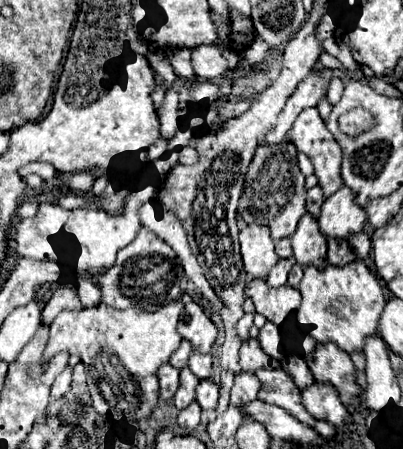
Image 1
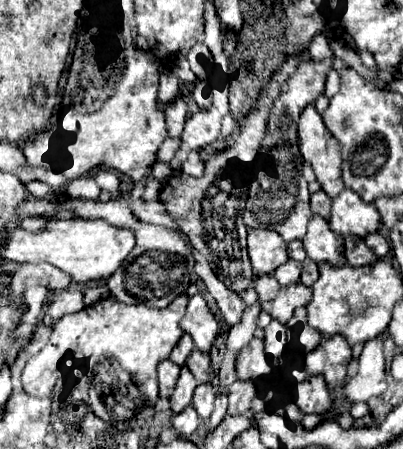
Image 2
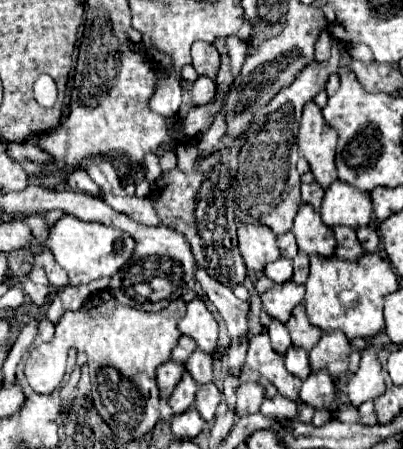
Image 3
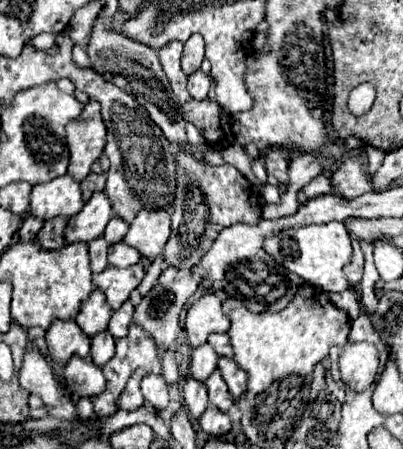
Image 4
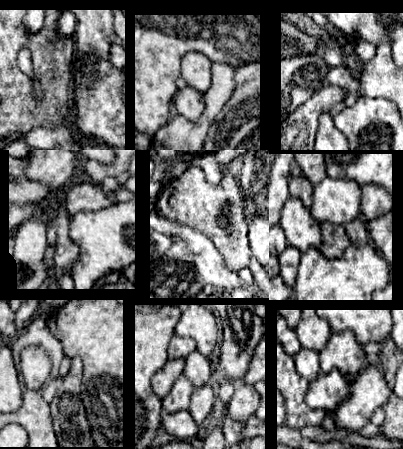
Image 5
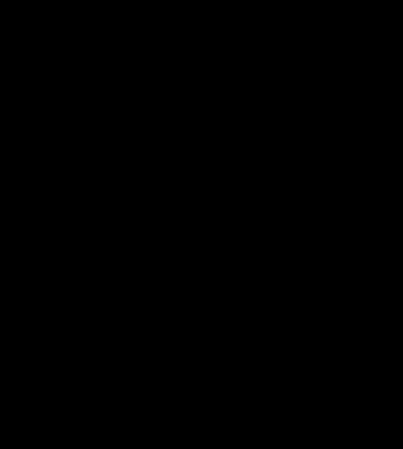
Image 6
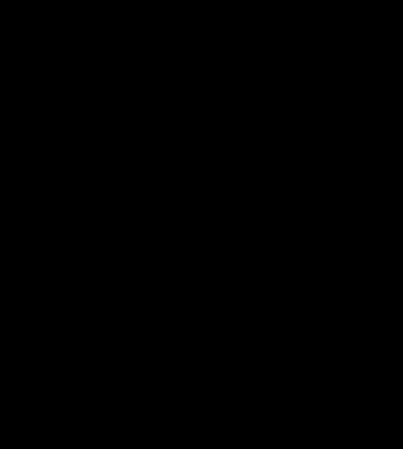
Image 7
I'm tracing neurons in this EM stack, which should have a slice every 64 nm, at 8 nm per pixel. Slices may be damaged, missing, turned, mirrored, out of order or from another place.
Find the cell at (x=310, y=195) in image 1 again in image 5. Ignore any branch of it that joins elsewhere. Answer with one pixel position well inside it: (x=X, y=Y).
(x=300, y=187)

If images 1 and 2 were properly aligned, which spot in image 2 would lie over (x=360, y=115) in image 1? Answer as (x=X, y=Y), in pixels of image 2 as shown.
(x=357, y=111)

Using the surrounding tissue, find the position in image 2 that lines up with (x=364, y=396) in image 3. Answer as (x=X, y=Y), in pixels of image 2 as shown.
(x=361, y=396)

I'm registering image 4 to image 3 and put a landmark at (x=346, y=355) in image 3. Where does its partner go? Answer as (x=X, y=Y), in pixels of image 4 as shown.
(x=53, y=348)

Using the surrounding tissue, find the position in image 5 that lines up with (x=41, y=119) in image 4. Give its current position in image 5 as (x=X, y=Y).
(x=373, y=133)

